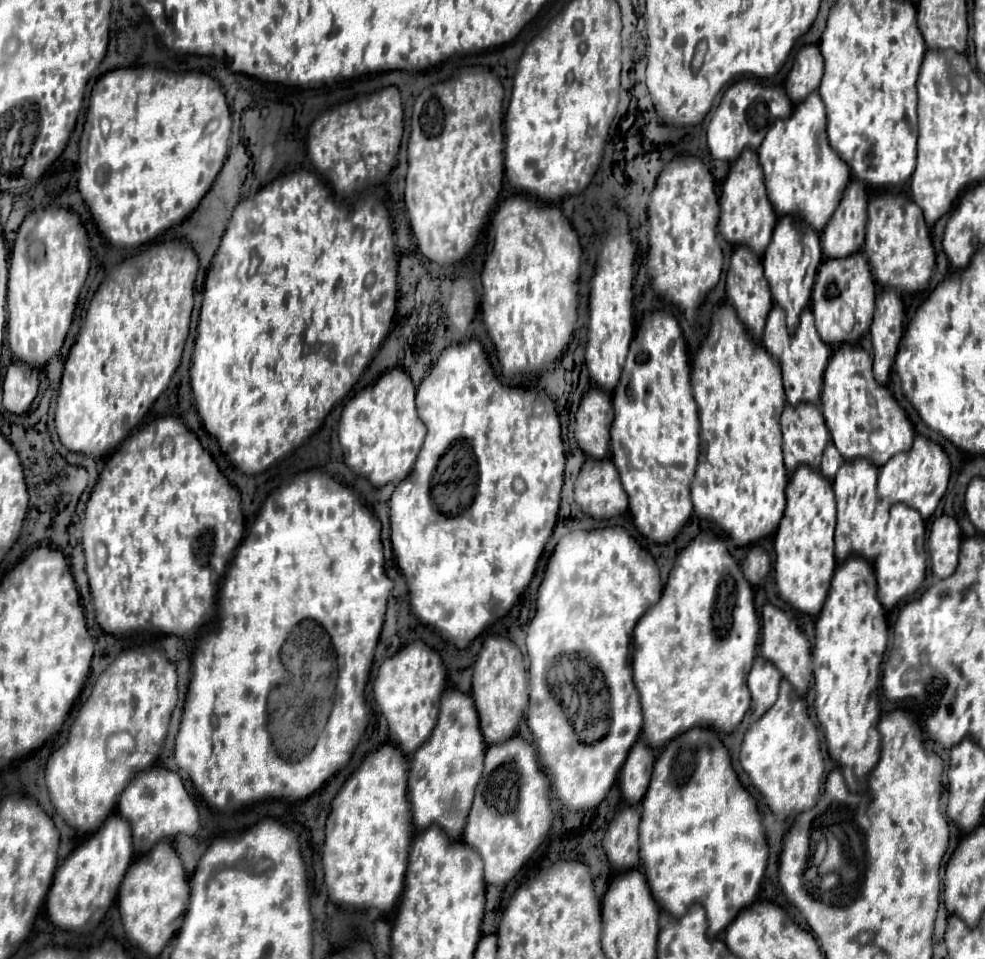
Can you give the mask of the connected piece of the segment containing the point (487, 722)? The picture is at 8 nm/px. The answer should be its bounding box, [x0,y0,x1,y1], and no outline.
[472,637,528,745]

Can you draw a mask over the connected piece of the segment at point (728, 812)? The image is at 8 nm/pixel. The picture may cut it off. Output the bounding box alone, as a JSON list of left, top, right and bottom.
[639,727,768,937]

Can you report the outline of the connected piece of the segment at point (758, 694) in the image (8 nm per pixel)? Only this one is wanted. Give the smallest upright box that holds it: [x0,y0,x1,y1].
[748,659,780,717]

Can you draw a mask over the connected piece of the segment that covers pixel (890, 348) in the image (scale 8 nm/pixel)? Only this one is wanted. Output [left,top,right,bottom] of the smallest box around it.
[870,291,904,383]

